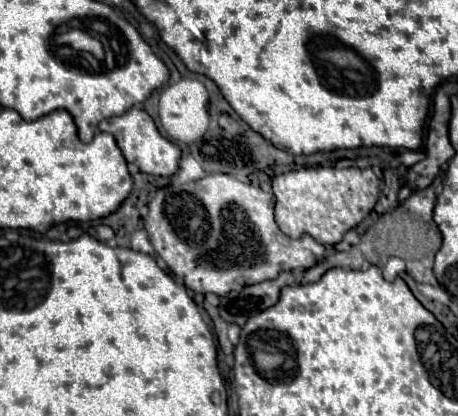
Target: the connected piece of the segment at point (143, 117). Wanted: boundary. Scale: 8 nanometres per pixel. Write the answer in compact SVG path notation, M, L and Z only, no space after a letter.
M132 107L124 115L104 119L98 125L98 129L106 131L106 133L112 133L114 139L116 139L116 143L118 143L118 147L122 149L126 161L138 165L140 171L150 173L150 175L174 175L176 173L182 151L180 151L180 147L176 143L172 143L170 139L166 139L164 135L160 135L158 127L152 121L152 117L144 109Z

